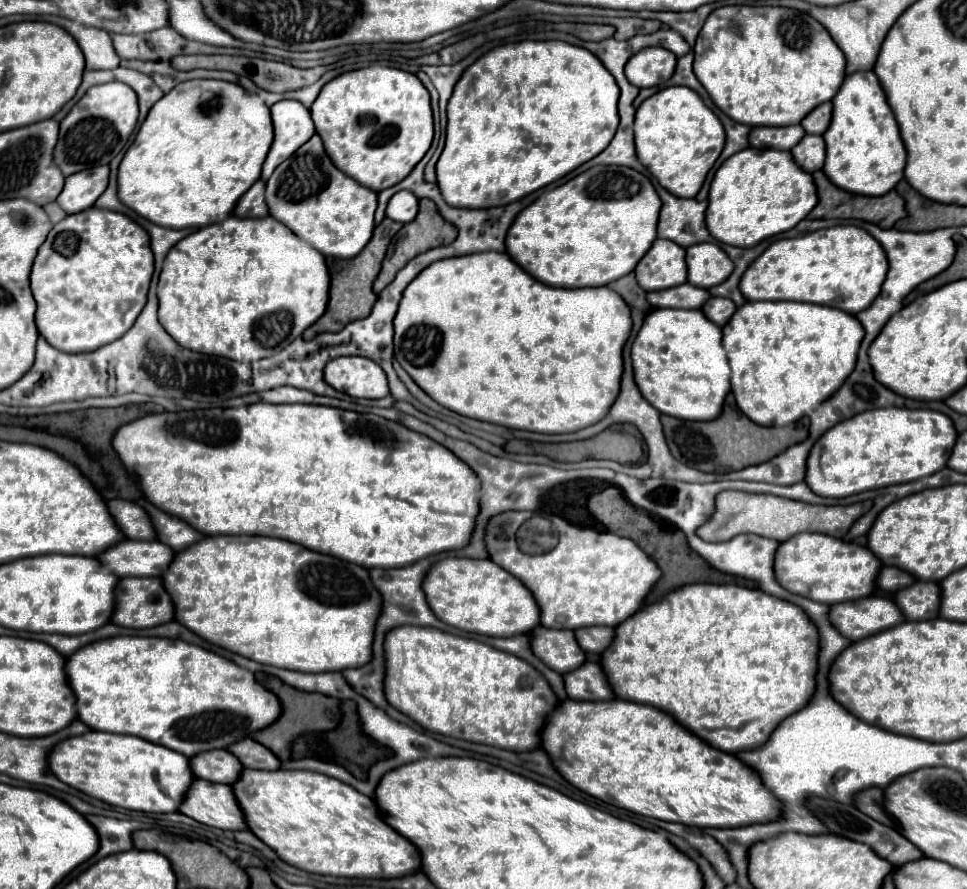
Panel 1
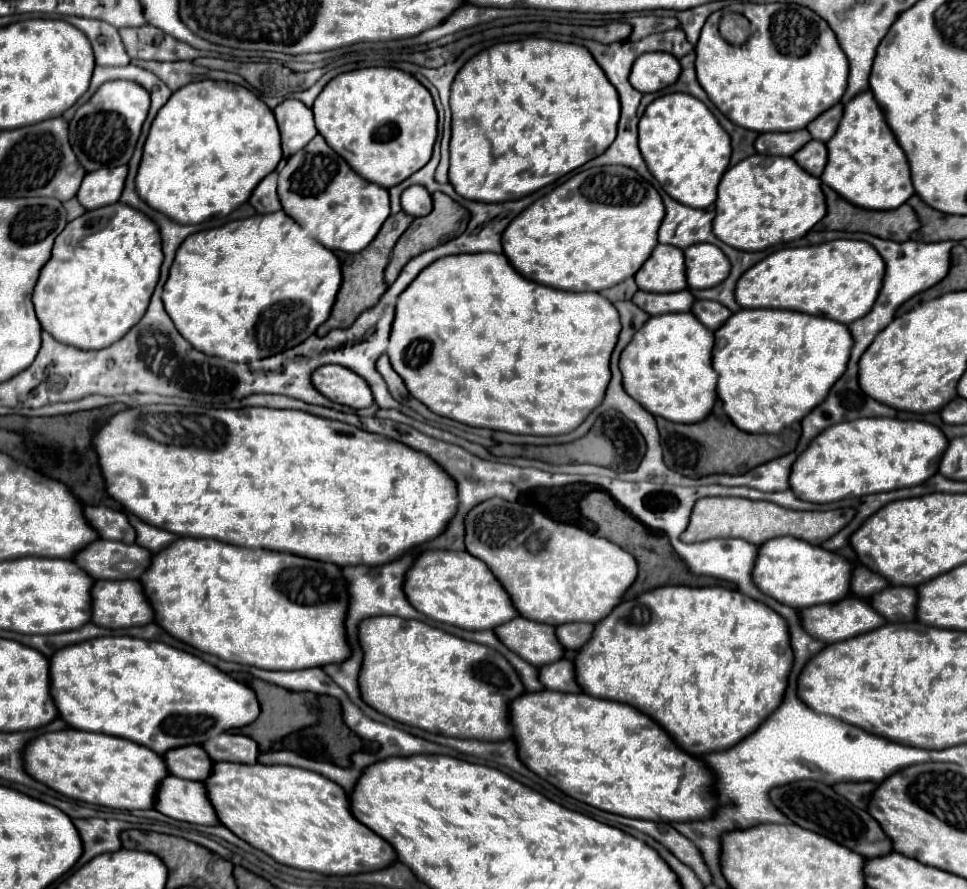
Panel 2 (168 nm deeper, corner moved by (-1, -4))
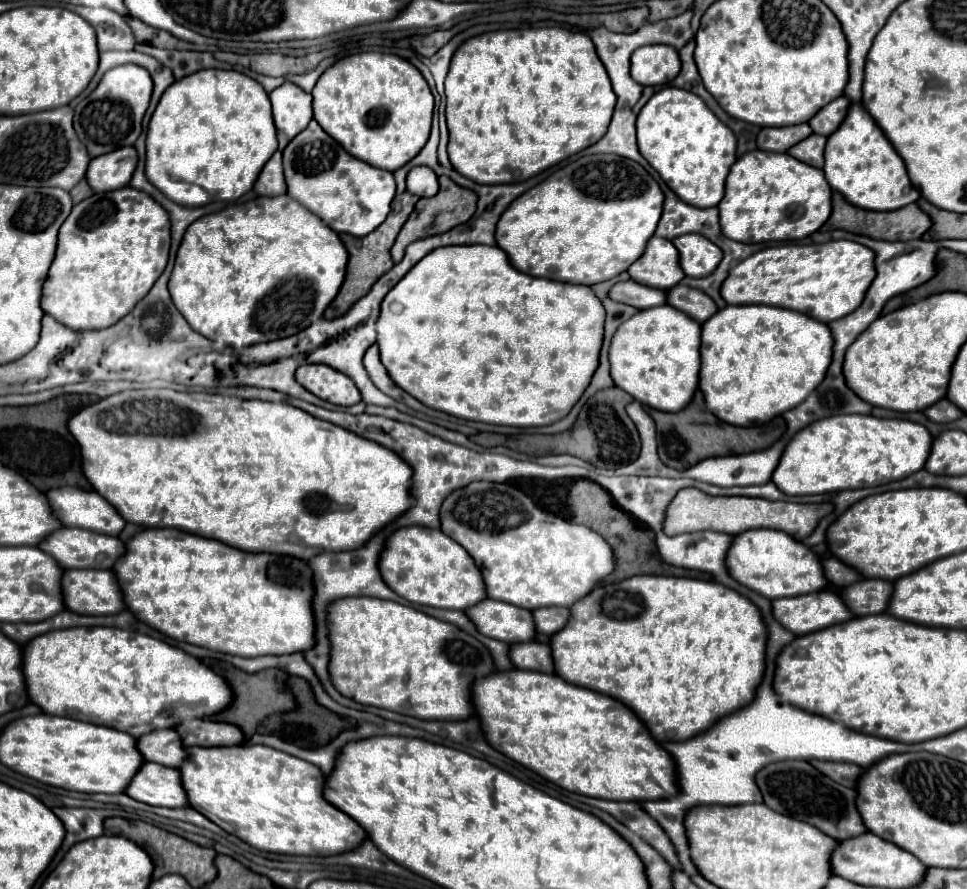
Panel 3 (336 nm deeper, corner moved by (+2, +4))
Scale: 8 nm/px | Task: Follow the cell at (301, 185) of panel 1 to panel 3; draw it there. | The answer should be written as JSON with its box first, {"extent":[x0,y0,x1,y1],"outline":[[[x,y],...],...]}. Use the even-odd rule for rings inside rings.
{"extent":[283,121,395,237],"outline":[[[311,121],[283,151],[287,195],[313,211],[335,233],[365,237],[387,217],[395,195],[393,173],[351,157],[317,121]]]}

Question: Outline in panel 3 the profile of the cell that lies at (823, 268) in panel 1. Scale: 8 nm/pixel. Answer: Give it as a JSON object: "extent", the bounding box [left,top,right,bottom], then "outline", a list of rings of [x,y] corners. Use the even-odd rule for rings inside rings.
{"extent":[721,239,875,323],"outline":[[[839,239],[813,245],[787,243],[765,247],[735,265],[721,287],[721,295],[731,305],[777,305],[831,323],[853,313],[863,303],[875,275],[873,251],[855,241]]]}

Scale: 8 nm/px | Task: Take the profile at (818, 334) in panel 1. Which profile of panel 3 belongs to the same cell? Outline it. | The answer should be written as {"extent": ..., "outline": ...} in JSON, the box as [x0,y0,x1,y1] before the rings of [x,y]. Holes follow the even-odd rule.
{"extent":[699,305,835,427],"outline":[[[727,305],[701,327],[699,389],[703,391],[707,407],[713,411],[713,415],[731,425],[751,427],[757,423],[767,423],[797,407],[823,381],[833,361],[835,341],[829,325],[799,311],[769,305]]]}

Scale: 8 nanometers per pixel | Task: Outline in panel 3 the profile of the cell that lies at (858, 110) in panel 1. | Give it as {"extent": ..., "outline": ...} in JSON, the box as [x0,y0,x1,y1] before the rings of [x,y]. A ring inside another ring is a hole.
{"extent":[823,103,919,211],"outline":[[[851,103],[839,129],[827,137],[823,171],[829,185],[861,209],[893,211],[919,199],[919,191],[911,185],[903,159],[861,103]]]}

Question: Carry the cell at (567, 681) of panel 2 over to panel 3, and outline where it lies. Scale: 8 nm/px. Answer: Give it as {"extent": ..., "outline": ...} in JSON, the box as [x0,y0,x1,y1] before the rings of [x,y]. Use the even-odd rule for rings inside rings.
{"extent":[509,643,555,673],"outline":[[[527,643],[527,647],[511,645],[509,657],[517,669],[539,671],[539,673],[555,673],[555,663],[551,655],[551,647],[547,643]]]}

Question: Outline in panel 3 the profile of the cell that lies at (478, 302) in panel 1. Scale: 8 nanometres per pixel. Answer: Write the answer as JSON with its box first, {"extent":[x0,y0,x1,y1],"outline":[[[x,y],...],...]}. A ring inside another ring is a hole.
{"extent":[377,245,605,427],"outline":[[[455,245],[455,247],[439,247],[425,255],[383,299],[381,315],[377,321],[377,345],[381,351],[381,363],[389,371],[391,379],[409,395],[419,399],[423,405],[433,407],[437,411],[445,411],[459,419],[481,421],[493,425],[511,425],[511,427],[543,427],[561,421],[573,405],[581,399],[583,391],[591,383],[593,373],[599,367],[599,353],[603,345],[603,323],[605,309],[591,287],[587,285],[571,285],[559,283],[551,279],[531,277],[517,271],[507,255],[499,247],[491,245]]]}

